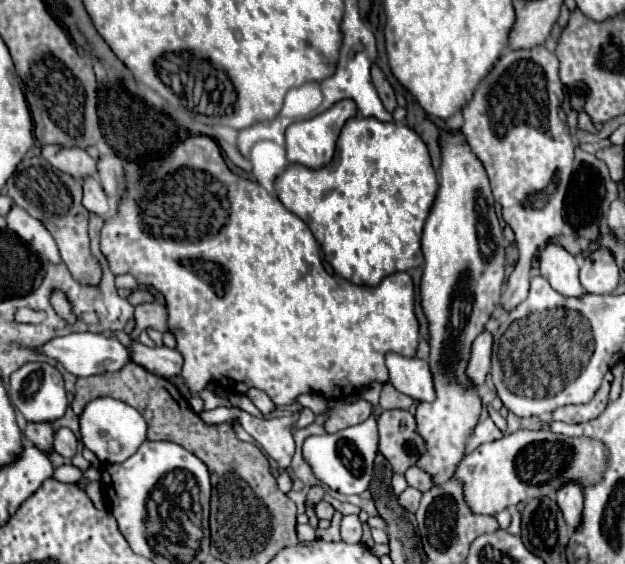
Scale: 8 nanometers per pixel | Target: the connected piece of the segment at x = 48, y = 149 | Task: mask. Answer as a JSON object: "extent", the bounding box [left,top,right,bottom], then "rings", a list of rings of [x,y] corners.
{"extent":[41,144,97,178],"rings":[[[45,144],[41,148],[41,156],[61,172],[69,172],[71,176],[85,178],[95,174],[97,162],[81,148],[67,148],[59,144]]]}

